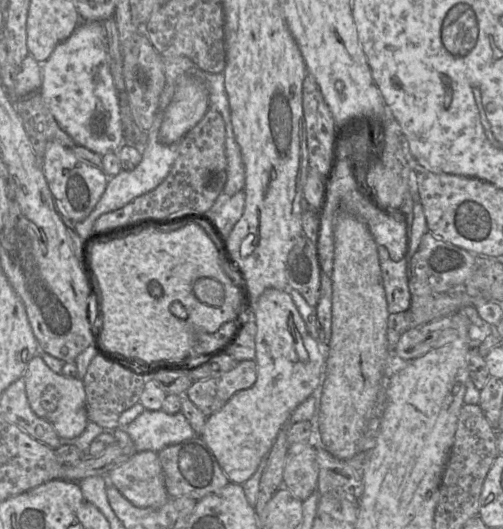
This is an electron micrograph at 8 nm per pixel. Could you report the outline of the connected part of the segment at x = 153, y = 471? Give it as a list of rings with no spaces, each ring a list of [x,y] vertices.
[[[149,450],[137,452],[125,463],[110,471],[108,475],[100,476],[107,476],[108,481],[111,482],[126,499],[139,508],[160,507],[170,498],[166,491],[164,474],[158,453]]]

